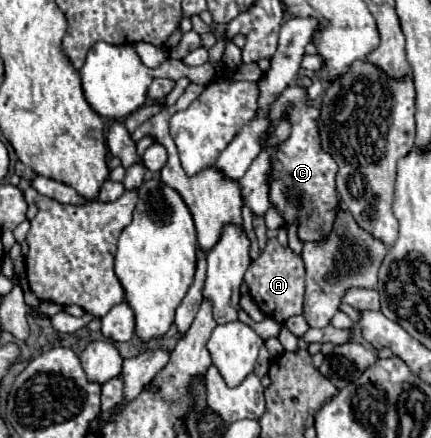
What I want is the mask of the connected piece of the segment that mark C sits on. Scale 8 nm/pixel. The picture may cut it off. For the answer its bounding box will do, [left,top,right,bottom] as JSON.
[262,83,340,243]

